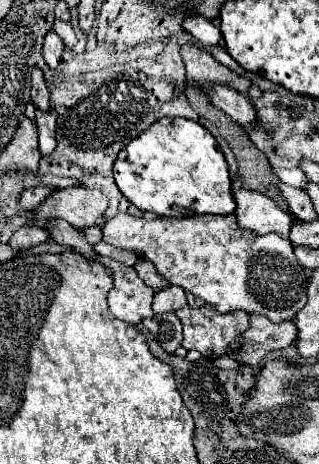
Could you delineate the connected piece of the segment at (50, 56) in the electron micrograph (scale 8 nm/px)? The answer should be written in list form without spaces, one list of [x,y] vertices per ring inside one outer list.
[[[49,31],[47,37],[45,37],[45,43],[43,43],[43,57],[45,57],[45,61],[47,61],[47,65],[51,69],[57,69],[57,63],[59,63],[63,47],[65,45],[63,45],[61,37],[55,31]]]

